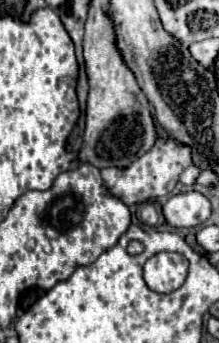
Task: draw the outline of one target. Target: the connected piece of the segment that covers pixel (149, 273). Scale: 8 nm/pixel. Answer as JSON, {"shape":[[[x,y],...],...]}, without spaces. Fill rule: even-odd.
{"shape":[[[158,253],[144,265],[144,281],[152,291],[170,293],[178,289],[188,275],[188,261],[180,253]]]}

